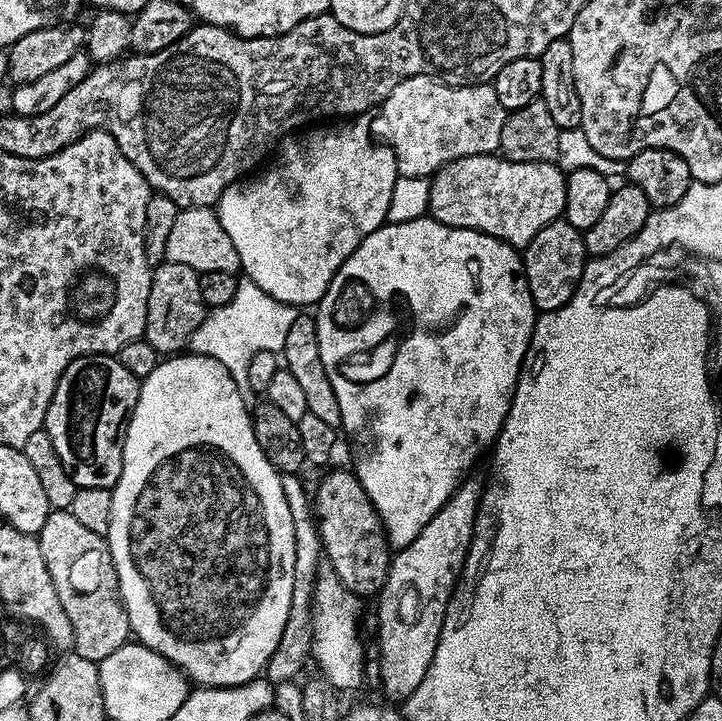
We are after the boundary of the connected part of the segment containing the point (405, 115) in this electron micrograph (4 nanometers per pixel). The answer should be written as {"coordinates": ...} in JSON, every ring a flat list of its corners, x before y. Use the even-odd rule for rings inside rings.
{"coordinates":[[411,76,380,105,386,143,396,155,396,170,406,178,433,177,439,168,467,156,491,156,500,147,506,110,491,83,453,84,434,76]]}

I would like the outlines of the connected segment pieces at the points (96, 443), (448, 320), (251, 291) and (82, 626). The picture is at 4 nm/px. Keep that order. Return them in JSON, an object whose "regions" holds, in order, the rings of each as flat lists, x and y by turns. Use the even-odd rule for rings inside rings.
{"regions":[[[112,354,80,356,66,366,46,410,43,431,50,434,77,488,116,487,124,461,124,429,140,397,140,386,141,381]],[[428,214,410,222,385,222,358,245,350,258,346,258,344,265,336,272,335,280,330,282,328,291,315,305,314,315,318,330,318,350,322,350,322,366,326,366,326,378,330,378,330,386,334,386,334,395,338,398,338,410,342,410,340,428,343,435,345,432,346,435,352,436,353,446,360,451,353,454,351,467,358,482,362,482,362,490,366,490,382,522,389,545,396,550,410,546,410,542,414,542,414,538,422,534,426,522,430,522,430,518,434,518,434,514,438,514,438,510,446,506,456,489,464,483,471,473,468,471,475,466,476,459,487,448,489,451,500,437,504,419,512,405,512,395,516,393,516,383,520,377,520,369,524,367,524,355,538,315,537,306,530,294,530,286,526,282,521,253,512,245,503,244,490,234,482,234,469,228,446,226,433,220],[347,280,356,288,364,287,372,299,372,309,365,314,361,324,343,324,342,321,336,320,336,307,340,304,340,296,344,300,352,296,351,286,344,284]],[[247,278,238,279,238,290,234,298,226,306,211,309,204,321,192,336,190,345,193,353,201,356,213,356,218,362,225,364,230,370,230,378,238,385,246,385,246,374,250,367,250,358,262,350,283,353,286,333,294,326,297,309,284,304,278,298,266,294,262,286]],[[70,510,49,511,38,539,46,570,50,570,54,590,58,590,58,602,62,602,66,618,70,618,70,626,74,626,74,651,97,662,110,658,114,650,129,643,130,629,107,539,86,530]]]}

